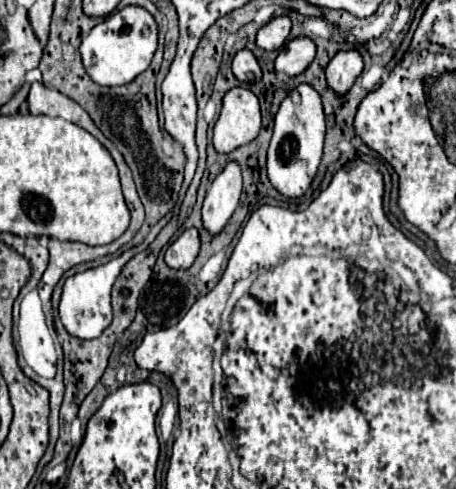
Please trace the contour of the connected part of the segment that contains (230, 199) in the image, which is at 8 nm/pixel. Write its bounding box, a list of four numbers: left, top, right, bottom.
[202,161,242,235]

